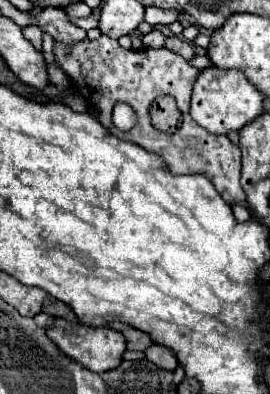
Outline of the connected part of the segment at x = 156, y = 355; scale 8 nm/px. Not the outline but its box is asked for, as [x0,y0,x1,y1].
[145,344,177,370]

